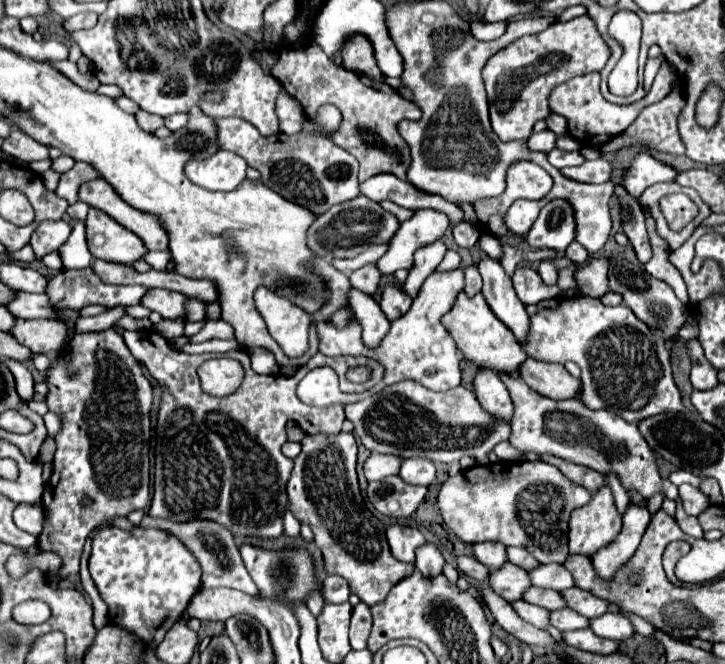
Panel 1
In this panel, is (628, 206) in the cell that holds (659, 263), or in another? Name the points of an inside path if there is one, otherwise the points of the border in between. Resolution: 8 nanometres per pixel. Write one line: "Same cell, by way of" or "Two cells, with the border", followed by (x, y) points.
Two cells, with the border (645, 211), (647, 235), (650, 235), (650, 244), (654, 251), (654, 255), (651, 257), (651, 260), (645, 265)

